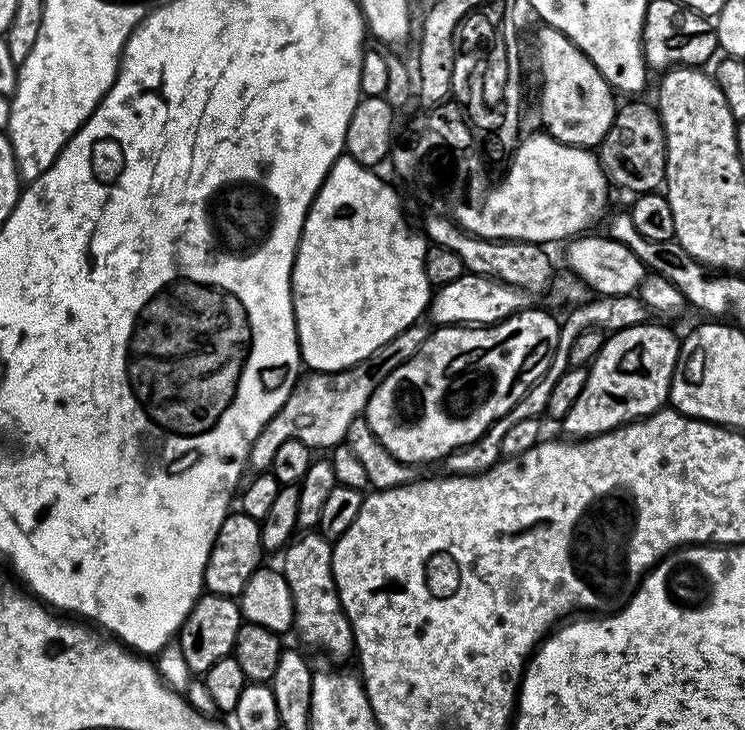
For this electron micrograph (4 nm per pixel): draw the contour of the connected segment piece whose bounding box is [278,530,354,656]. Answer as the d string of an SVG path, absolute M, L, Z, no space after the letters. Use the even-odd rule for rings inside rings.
M319 530L305 532L308 532L305 536L297 535L283 549L284 561L278 564L290 586L296 611L295 631L300 631L301 638L312 648L326 648L336 656L353 655L352 623L340 606L340 595L332 573L333 541L327 540Z

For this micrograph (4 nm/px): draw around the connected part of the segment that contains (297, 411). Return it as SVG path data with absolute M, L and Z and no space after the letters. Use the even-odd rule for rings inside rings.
M417 322L382 346L370 363L358 364L347 372L312 372L308 377L305 375L293 387L278 414L274 414L274 418L270 418L268 425L260 431L259 447L273 453L287 440L297 440L313 450L343 445L350 426L367 409L368 399L377 381L384 380L395 368L411 358L427 342L429 335L430 328L424 322Z

